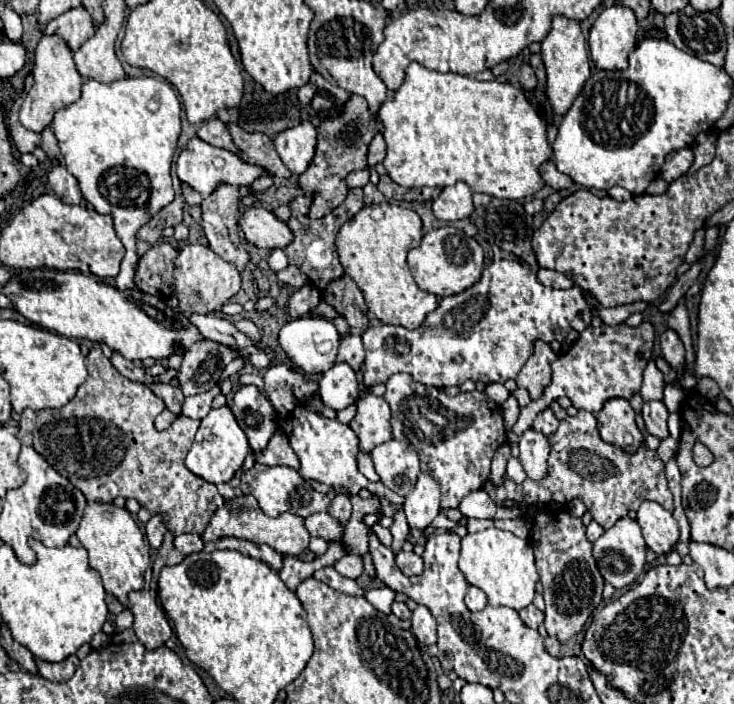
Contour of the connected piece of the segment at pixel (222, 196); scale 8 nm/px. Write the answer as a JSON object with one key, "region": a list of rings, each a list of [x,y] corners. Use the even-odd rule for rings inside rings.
{"region":[[[219,185],[207,199],[203,199],[203,221],[201,227],[209,239],[209,247],[225,261],[233,263],[239,271],[249,261],[249,253],[245,251],[239,217],[237,217],[237,203],[239,203],[239,187],[233,185]]]}

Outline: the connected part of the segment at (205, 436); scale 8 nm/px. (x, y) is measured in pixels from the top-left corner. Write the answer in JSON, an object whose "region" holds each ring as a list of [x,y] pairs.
{"region":[[[225,405],[225,407],[219,407],[219,409],[211,409],[207,413],[207,417],[201,419],[199,431],[193,439],[193,445],[191,445],[189,453],[187,453],[185,465],[197,477],[217,485],[217,483],[229,481],[241,469],[241,465],[243,465],[249,451],[251,451],[249,441],[243,433],[243,429],[237,425],[231,409]]]}

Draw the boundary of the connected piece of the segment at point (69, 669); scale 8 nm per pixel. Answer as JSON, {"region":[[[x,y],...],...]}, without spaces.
{"region":[[[75,655],[67,657],[65,661],[59,661],[59,663],[47,663],[47,661],[37,659],[39,675],[45,677],[45,679],[49,679],[49,681],[57,681],[57,683],[69,681],[73,677],[77,665],[79,665],[79,659]]]}

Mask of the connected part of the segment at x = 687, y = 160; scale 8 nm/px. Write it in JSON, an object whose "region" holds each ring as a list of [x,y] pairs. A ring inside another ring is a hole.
{"region":[[[689,147],[679,149],[677,153],[671,153],[665,159],[665,165],[661,167],[661,177],[667,183],[671,183],[671,181],[679,179],[683,173],[687,173],[687,169],[691,167],[691,163],[693,163],[693,151]]]}

